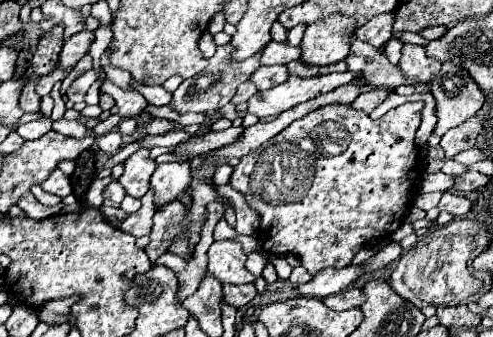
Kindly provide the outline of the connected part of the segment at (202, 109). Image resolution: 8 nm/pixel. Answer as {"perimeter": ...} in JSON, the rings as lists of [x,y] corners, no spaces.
{"perimeter":[[[223,45],[223,47],[217,47],[217,53],[209,59],[209,65],[205,67],[205,71],[201,71],[201,75],[197,77],[191,77],[191,79],[185,79],[177,91],[173,93],[173,99],[169,103],[169,107],[173,111],[177,111],[179,115],[183,113],[189,113],[189,111],[197,111],[197,113],[207,113],[207,111],[217,111],[219,107],[227,105],[231,101],[231,97],[235,95],[237,87],[249,79],[249,75],[259,67],[259,59],[255,53],[253,57],[241,61],[241,63],[233,63],[229,59],[231,55],[231,47],[229,45]]]}

